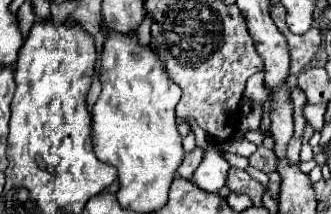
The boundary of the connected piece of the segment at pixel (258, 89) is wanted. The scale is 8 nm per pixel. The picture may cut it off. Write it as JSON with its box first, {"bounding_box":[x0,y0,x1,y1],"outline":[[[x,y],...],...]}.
{"bounding_box":[244,72,268,108],"outline":[[[262,72],[248,78],[244,98],[248,98],[252,102],[252,108],[262,106],[268,100],[268,90],[264,90],[264,74]]]}

